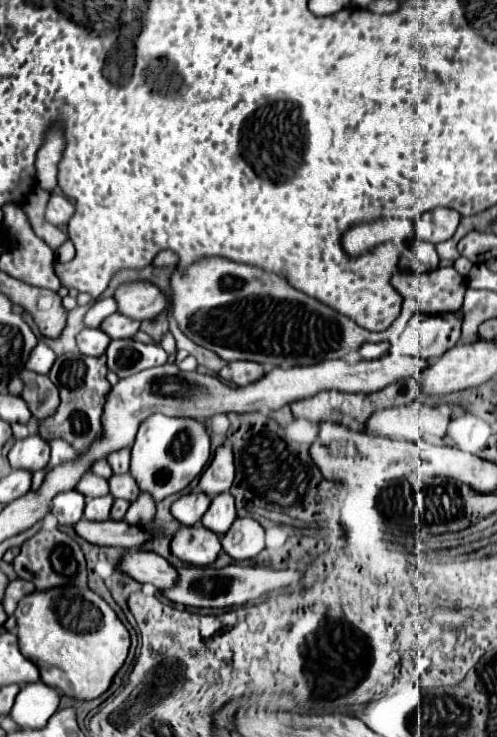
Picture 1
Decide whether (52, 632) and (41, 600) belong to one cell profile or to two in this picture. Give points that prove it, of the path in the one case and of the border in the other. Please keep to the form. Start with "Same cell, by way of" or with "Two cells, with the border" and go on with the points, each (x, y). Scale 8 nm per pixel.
Same cell, by way of (41, 618)

